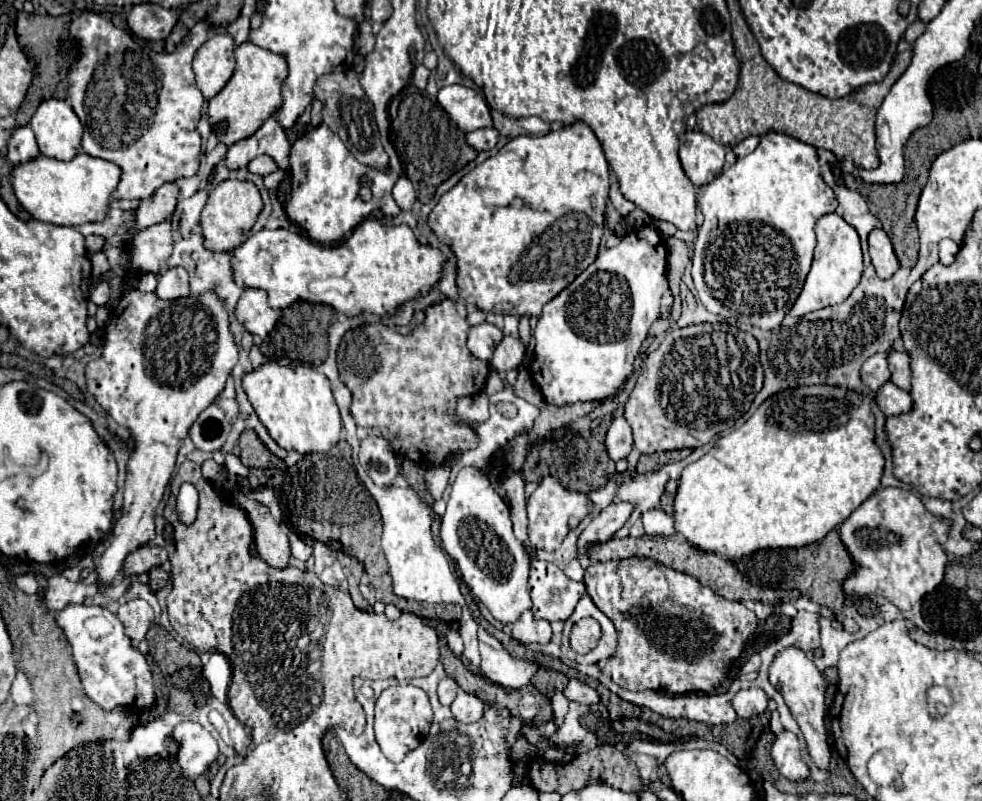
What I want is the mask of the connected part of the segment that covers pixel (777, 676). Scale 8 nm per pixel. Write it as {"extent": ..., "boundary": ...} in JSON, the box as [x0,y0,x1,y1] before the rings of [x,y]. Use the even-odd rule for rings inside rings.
{"extent":[770,646,830,770],"boundary":[[[790,646],[786,650],[782,650],[772,666],[770,666],[770,682],[782,692],[792,716],[796,718],[804,740],[806,740],[806,750],[810,754],[810,758],[814,760],[814,764],[820,770],[830,770],[830,748],[826,742],[826,728],[824,728],[824,714],[826,714],[826,704],[824,704],[824,690],[826,690],[826,682],[820,674],[820,670],[814,666],[814,662],[810,658],[804,656],[804,652],[796,646]]]}

